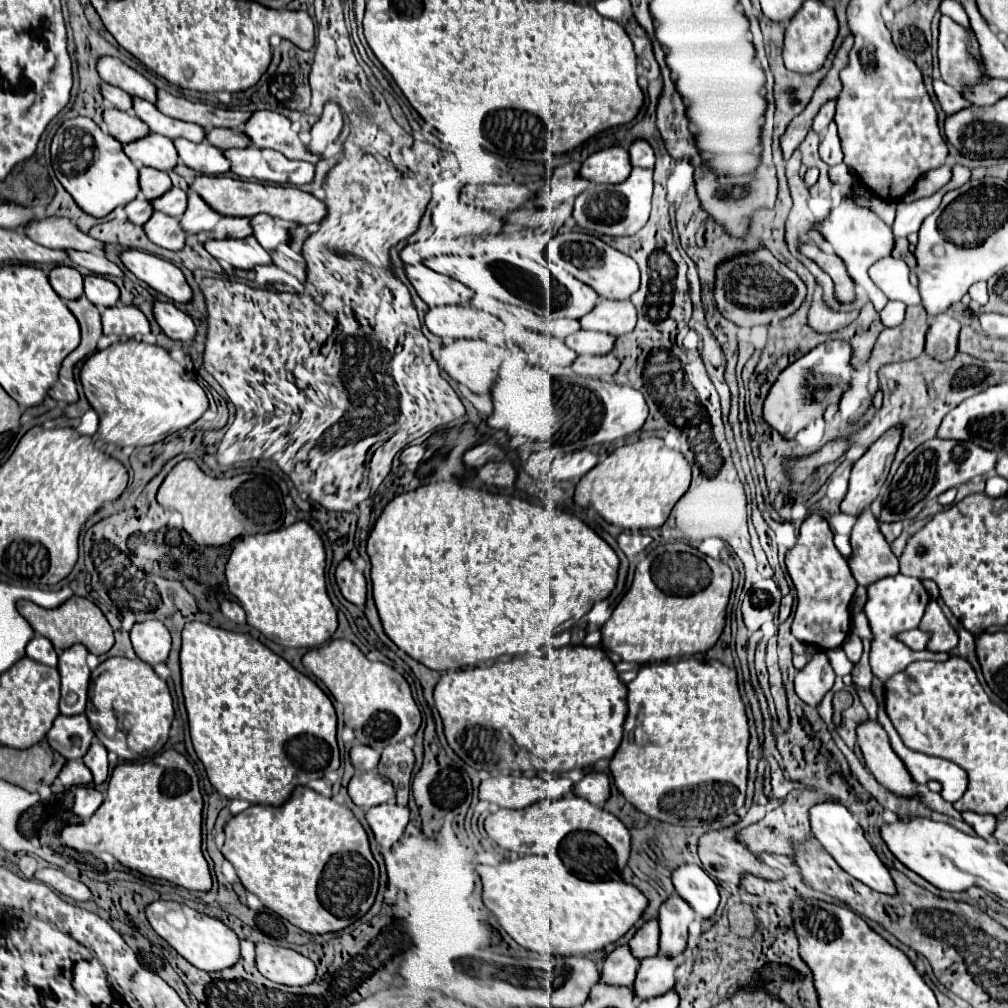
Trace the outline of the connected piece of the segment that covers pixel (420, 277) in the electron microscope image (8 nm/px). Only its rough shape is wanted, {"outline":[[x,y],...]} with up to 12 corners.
{"outline":[[425,265],[405,275],[429,305],[457,305],[473,291]]}

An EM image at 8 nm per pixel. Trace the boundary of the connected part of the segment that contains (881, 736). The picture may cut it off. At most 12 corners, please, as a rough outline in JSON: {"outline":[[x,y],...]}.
{"outline":[[857,727],[857,745],[873,777],[893,795],[919,799],[885,729]]}

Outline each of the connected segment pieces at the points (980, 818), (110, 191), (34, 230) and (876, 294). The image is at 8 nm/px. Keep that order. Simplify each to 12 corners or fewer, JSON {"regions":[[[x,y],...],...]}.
{"regions":[[[963,811],[963,819],[977,831],[979,837],[993,839],[993,815],[977,815]],[[87,117],[67,119],[51,163],[75,203],[105,217],[137,199],[139,169]],[[45,217],[25,233],[51,249],[101,251],[105,245],[69,219]],[[857,179],[815,231],[845,261],[880,312],[888,298],[868,269],[891,253],[893,233],[855,197]]]}

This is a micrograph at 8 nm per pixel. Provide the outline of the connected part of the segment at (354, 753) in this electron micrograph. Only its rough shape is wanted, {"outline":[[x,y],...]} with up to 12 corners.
{"outline":[[367,745],[351,749],[351,763],[359,773],[377,769],[381,755]]}

